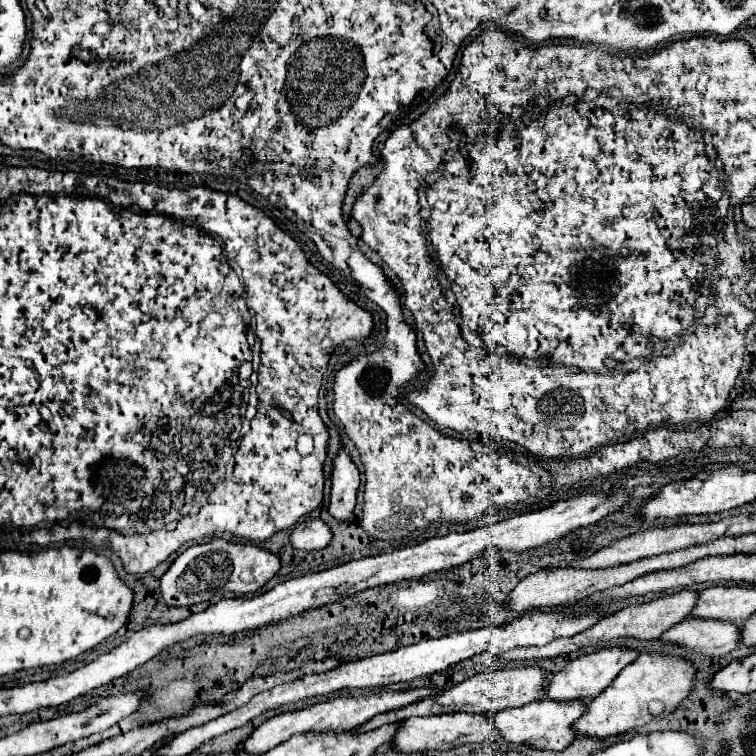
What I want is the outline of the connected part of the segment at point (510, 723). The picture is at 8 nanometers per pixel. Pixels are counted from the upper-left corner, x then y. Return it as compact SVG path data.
M539 699L529 705L517 707L517 709L503 709L495 713L497 727L501 731L501 737L511 743L525 743L533 749L549 749L549 751L563 751L571 741L577 739L573 723L585 713L585 701L553 701L553 699Z

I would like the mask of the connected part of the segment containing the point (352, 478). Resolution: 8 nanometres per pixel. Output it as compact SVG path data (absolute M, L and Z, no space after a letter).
M343 447L337 451L331 469L331 501L329 513L339 521L349 521L353 517L355 497L359 489L359 469L351 461L349 451Z

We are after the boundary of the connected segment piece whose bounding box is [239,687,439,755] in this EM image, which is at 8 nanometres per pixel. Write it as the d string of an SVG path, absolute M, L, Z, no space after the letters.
M421 687L421 689L407 689L407 691L381 691L381 693L369 693L369 695L359 695L359 697L341 697L335 695L323 703L315 703L311 707L305 709L297 709L297 711L289 711L289 713L281 713L275 715L271 719L267 719L261 727L257 727L251 737L239 747L251 755L263 755L269 749L273 749L275 745L287 741L289 737L297 735L297 733L305 733L305 731L323 731L323 729L355 729L359 725L363 725L365 721L369 721L371 717L391 711L391 709L399 709L405 705L411 705L419 699L427 699L433 693L439 693L437 687Z

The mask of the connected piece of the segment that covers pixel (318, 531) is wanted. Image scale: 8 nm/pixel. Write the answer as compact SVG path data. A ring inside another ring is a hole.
M307 519L301 521L293 533L291 533L291 543L297 549L323 549L329 545L333 533L329 525L323 519Z

